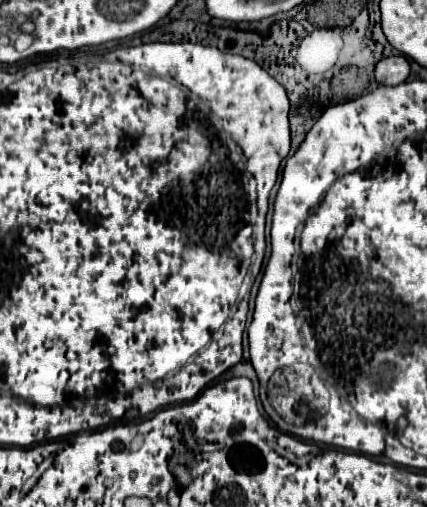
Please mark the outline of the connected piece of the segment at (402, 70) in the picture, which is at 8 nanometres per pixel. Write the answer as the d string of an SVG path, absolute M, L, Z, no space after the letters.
M403 54L387 56L375 66L375 80L385 86L397 86L407 80L409 72L411 72L411 64Z

